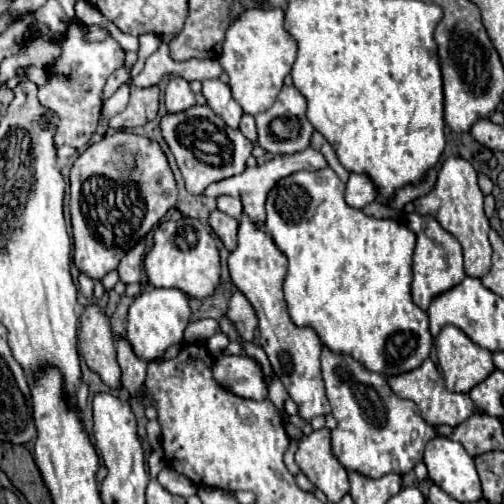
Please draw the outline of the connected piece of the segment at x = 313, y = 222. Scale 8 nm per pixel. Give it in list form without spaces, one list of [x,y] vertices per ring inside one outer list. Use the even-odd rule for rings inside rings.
[[[295,172],[283,180],[277,182],[277,186],[269,192],[267,196],[267,224],[265,230],[269,230],[273,242],[277,244],[277,248],[283,252],[283,256],[287,258],[289,266],[287,266],[287,276],[285,276],[285,302],[287,302],[287,310],[289,316],[293,320],[295,326],[299,328],[313,328],[321,340],[321,344],[325,348],[329,348],[335,354],[347,354],[351,358],[355,358],[357,362],[361,362],[367,370],[377,372],[385,378],[391,376],[399,376],[405,372],[411,372],[415,368],[421,366],[421,362],[425,358],[429,358],[431,354],[431,346],[433,346],[433,336],[429,332],[429,318],[427,312],[423,312],[421,308],[417,308],[411,300],[411,256],[413,256],[413,248],[415,248],[415,236],[413,232],[399,220],[377,220],[371,216],[365,216],[361,210],[347,206],[347,202],[343,200],[343,192],[345,186],[343,182],[337,178],[337,174],[309,174],[309,172]]]

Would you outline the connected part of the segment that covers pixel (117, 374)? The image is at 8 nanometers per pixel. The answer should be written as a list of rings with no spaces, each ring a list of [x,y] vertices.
[[[95,304],[87,306],[79,320],[79,354],[97,372],[105,386],[121,388],[121,368],[115,358],[113,332],[109,318]]]

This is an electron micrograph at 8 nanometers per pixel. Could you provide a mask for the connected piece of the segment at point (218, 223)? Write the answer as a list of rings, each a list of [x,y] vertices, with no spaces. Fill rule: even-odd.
[[[215,210],[211,212],[209,216],[209,224],[213,228],[213,232],[221,238],[221,242],[225,244],[225,248],[231,252],[237,248],[237,228],[239,228],[239,222],[231,216],[225,216],[223,212]]]

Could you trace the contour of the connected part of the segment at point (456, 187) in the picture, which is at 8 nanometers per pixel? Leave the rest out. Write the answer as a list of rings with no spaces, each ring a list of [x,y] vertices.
[[[447,158],[443,162],[443,168],[439,170],[439,178],[435,184],[435,190],[427,194],[425,198],[417,198],[415,202],[417,214],[429,214],[433,216],[443,230],[455,236],[455,240],[463,248],[463,268],[467,276],[483,278],[491,268],[491,244],[487,240],[489,234],[489,220],[483,212],[483,194],[477,186],[477,172],[471,166],[471,162],[463,158]]]

